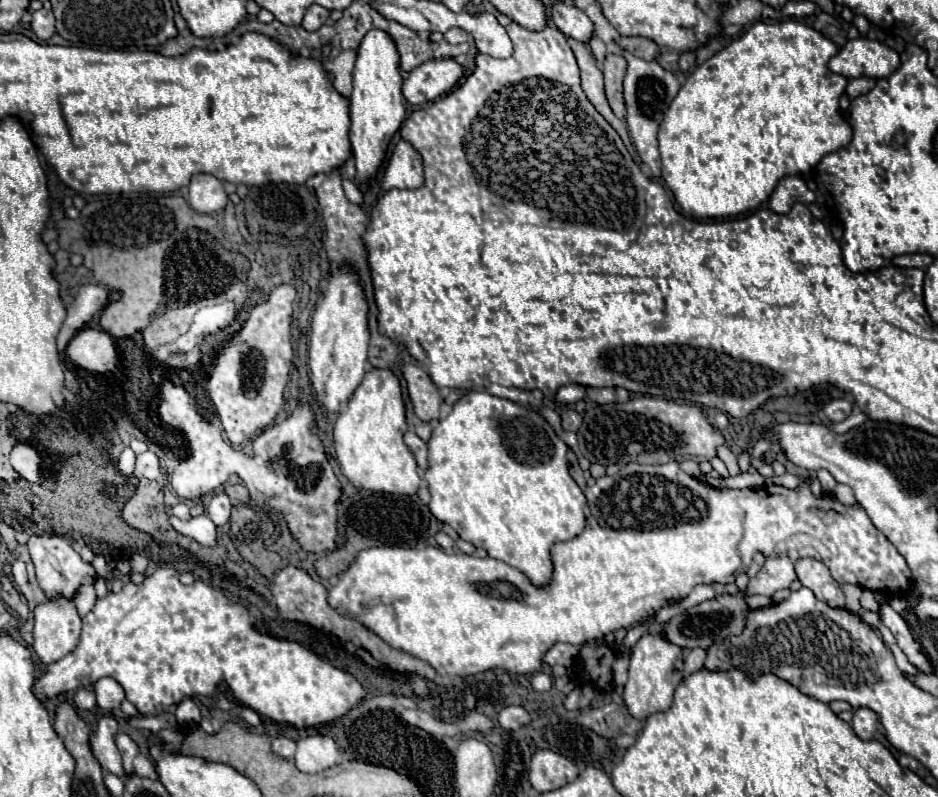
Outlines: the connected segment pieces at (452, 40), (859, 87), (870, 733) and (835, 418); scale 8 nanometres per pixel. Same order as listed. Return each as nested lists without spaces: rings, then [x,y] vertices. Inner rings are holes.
[[[451,28],[451,30],[445,32],[445,40],[449,44],[463,44],[463,42],[469,40],[469,34],[465,30],[461,30],[461,28]]]
[[[855,78],[855,80],[849,80],[849,86],[847,86],[849,100],[855,100],[857,96],[869,92],[869,88],[873,88],[873,84],[875,84],[873,78]]]
[[[859,708],[853,714],[851,726],[861,740],[871,740],[875,736],[875,730],[877,730],[877,714],[869,708]]]
[[[837,398],[837,400],[831,400],[825,408],[823,408],[825,416],[829,422],[841,422],[845,420],[849,414],[851,414],[851,402],[845,400],[845,398]]]

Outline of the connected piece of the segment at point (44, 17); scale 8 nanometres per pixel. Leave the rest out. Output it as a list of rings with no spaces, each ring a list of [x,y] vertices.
[[[45,8],[33,12],[31,28],[33,28],[33,32],[39,40],[49,40],[55,34],[55,16],[53,16],[53,12],[45,10]]]

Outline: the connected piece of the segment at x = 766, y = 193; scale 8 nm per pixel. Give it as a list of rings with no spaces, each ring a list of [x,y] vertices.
[[[795,20],[777,22],[777,24],[757,22],[739,40],[733,40],[727,48],[723,48],[713,58],[709,58],[705,64],[697,66],[697,70],[691,76],[687,76],[685,84],[681,86],[679,94],[671,102],[671,106],[665,114],[665,120],[661,122],[661,128],[659,128],[659,152],[661,152],[661,162],[663,162],[661,176],[667,182],[667,186],[671,188],[675,200],[679,202],[679,206],[683,208],[683,212],[687,216],[725,218],[725,216],[737,216],[743,212],[757,210],[761,204],[765,204],[769,200],[769,196],[771,196],[773,188],[777,186],[777,180],[781,180],[781,176],[807,174],[809,170],[813,170],[817,166],[817,160],[821,160],[821,156],[835,152],[837,148],[845,148],[845,144],[849,144],[853,130],[849,128],[849,122],[839,112],[839,98],[845,92],[847,78],[829,72],[829,66],[827,66],[829,60],[837,54],[837,50],[839,48],[829,38],[825,38],[821,32],[809,28],[807,24],[801,24]]]

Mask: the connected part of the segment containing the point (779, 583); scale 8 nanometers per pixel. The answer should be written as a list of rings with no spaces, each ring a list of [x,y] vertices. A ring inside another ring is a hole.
[[[787,556],[767,558],[759,574],[749,580],[749,588],[745,594],[773,596],[773,592],[789,588],[793,580],[797,580],[797,574],[795,574],[793,562]]]

